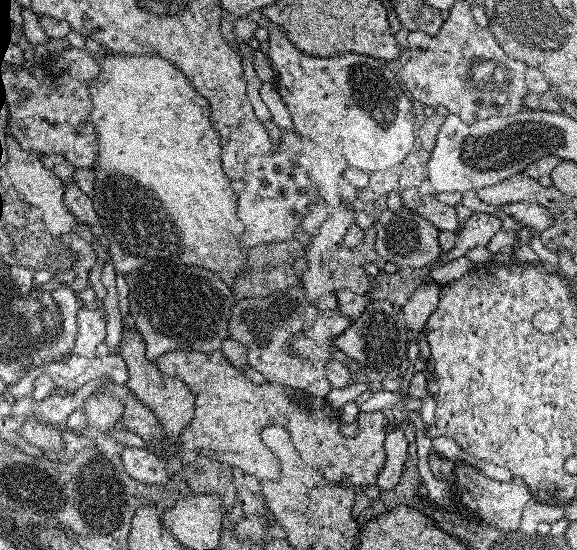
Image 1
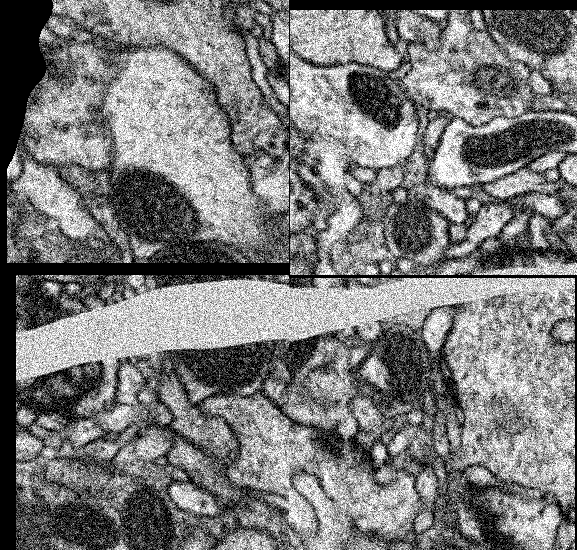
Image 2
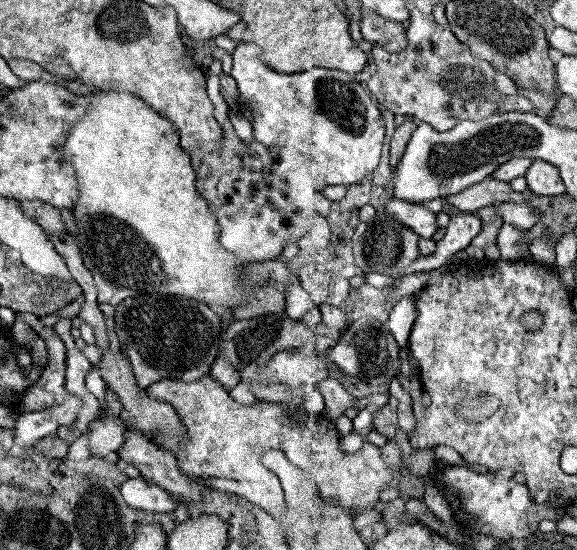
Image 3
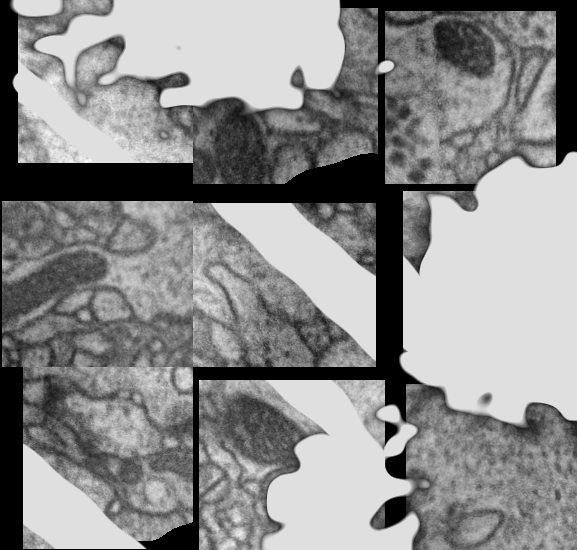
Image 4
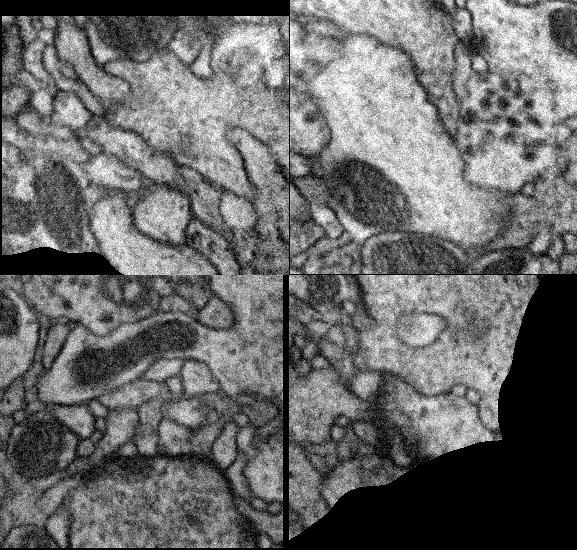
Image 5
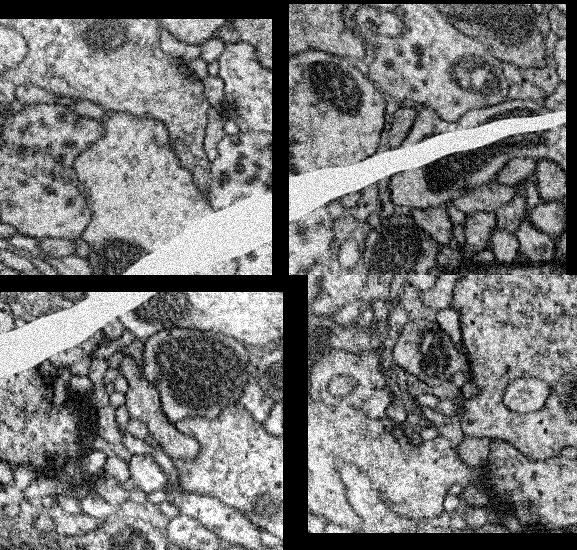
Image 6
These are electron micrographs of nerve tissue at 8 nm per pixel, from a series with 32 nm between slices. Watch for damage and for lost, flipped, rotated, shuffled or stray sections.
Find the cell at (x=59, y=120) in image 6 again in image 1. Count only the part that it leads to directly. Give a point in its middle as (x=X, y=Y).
(x=50, y=108)

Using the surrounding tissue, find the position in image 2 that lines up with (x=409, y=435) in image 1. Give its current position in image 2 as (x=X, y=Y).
(x=438, y=471)

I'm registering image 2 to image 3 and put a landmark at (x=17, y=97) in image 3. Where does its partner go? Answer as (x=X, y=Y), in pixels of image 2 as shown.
(x=56, y=55)

